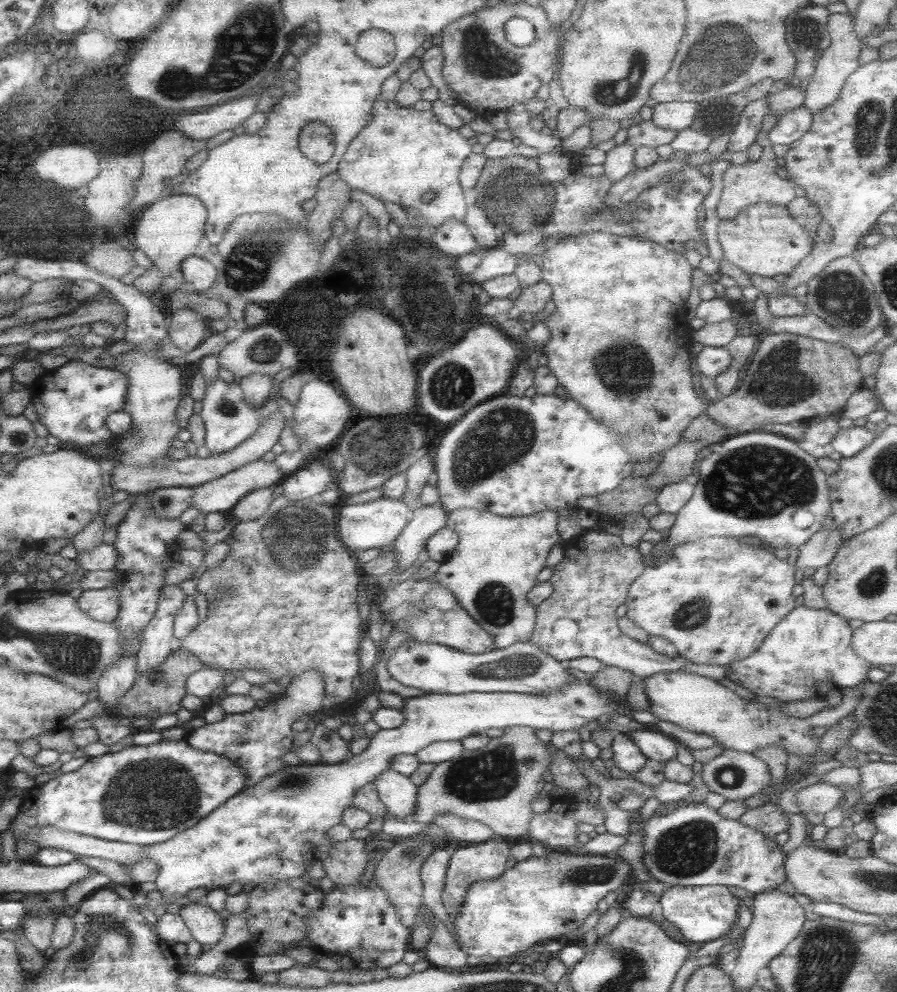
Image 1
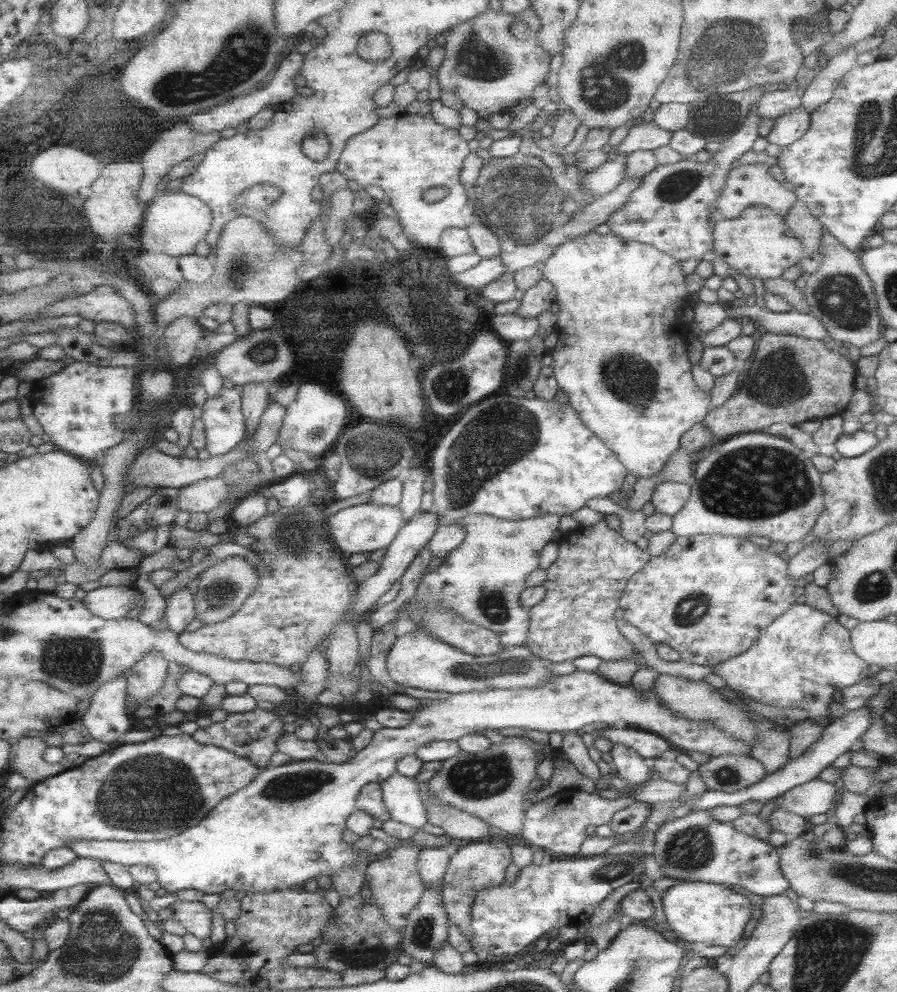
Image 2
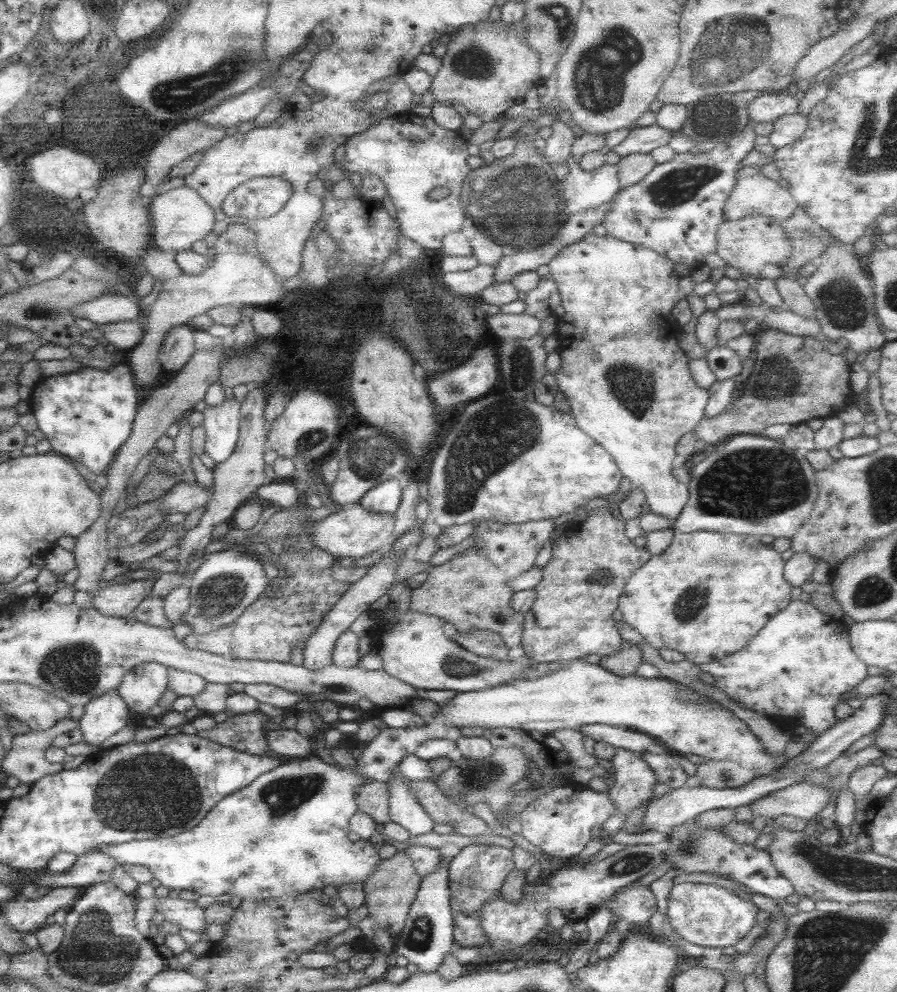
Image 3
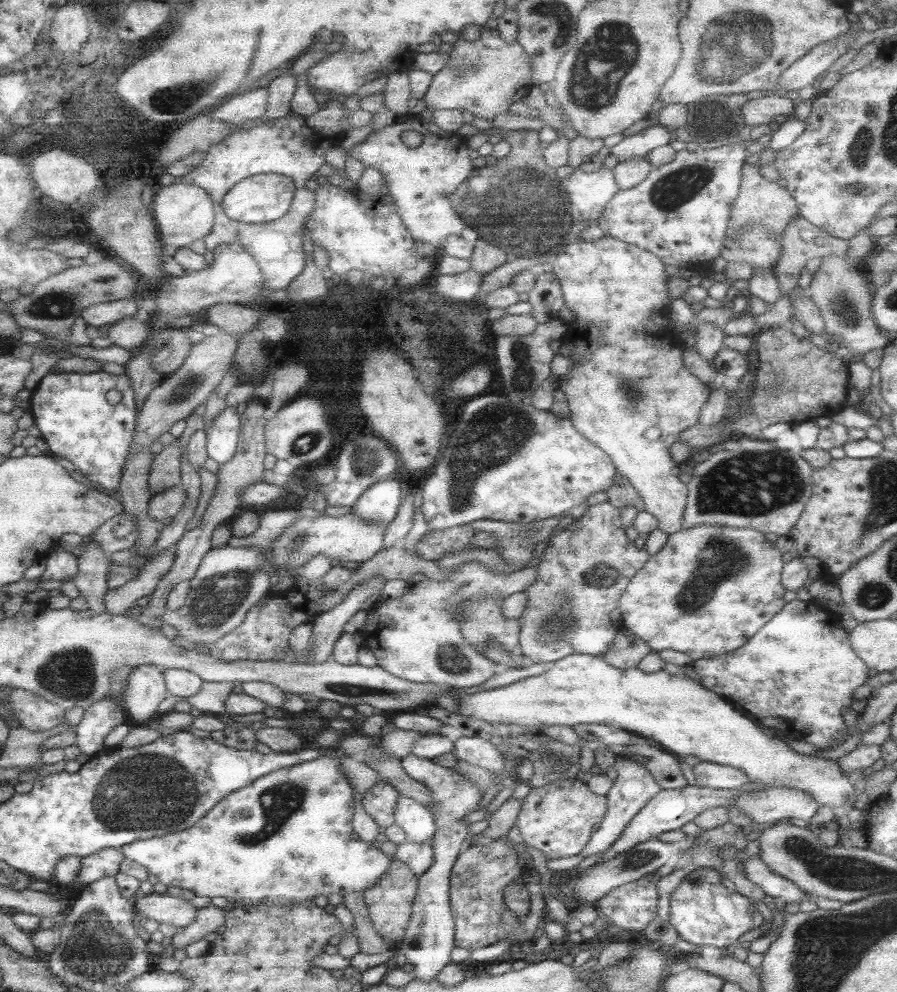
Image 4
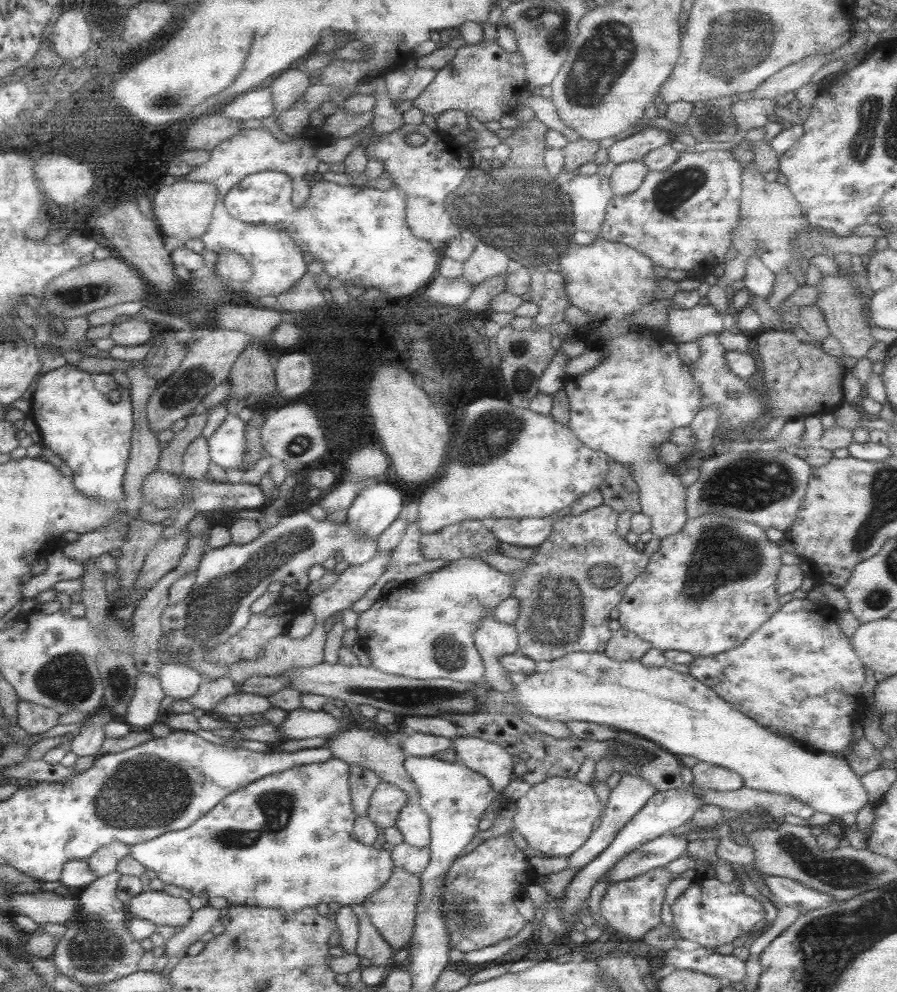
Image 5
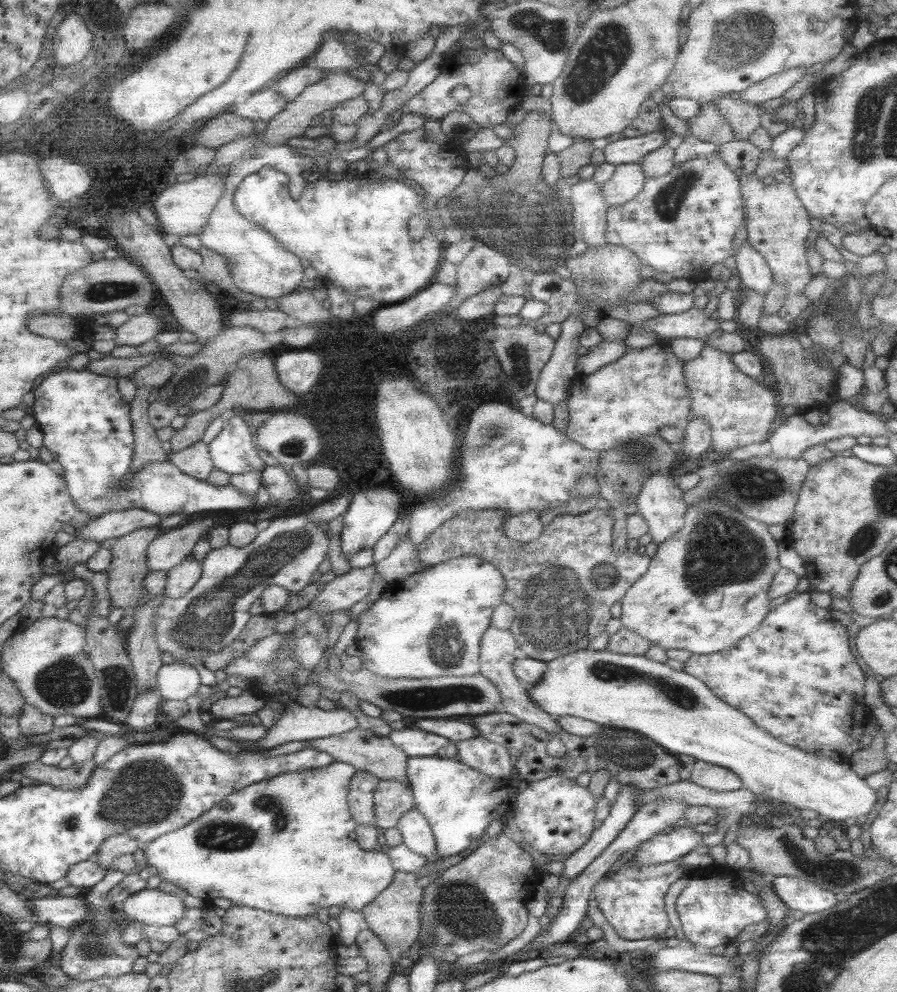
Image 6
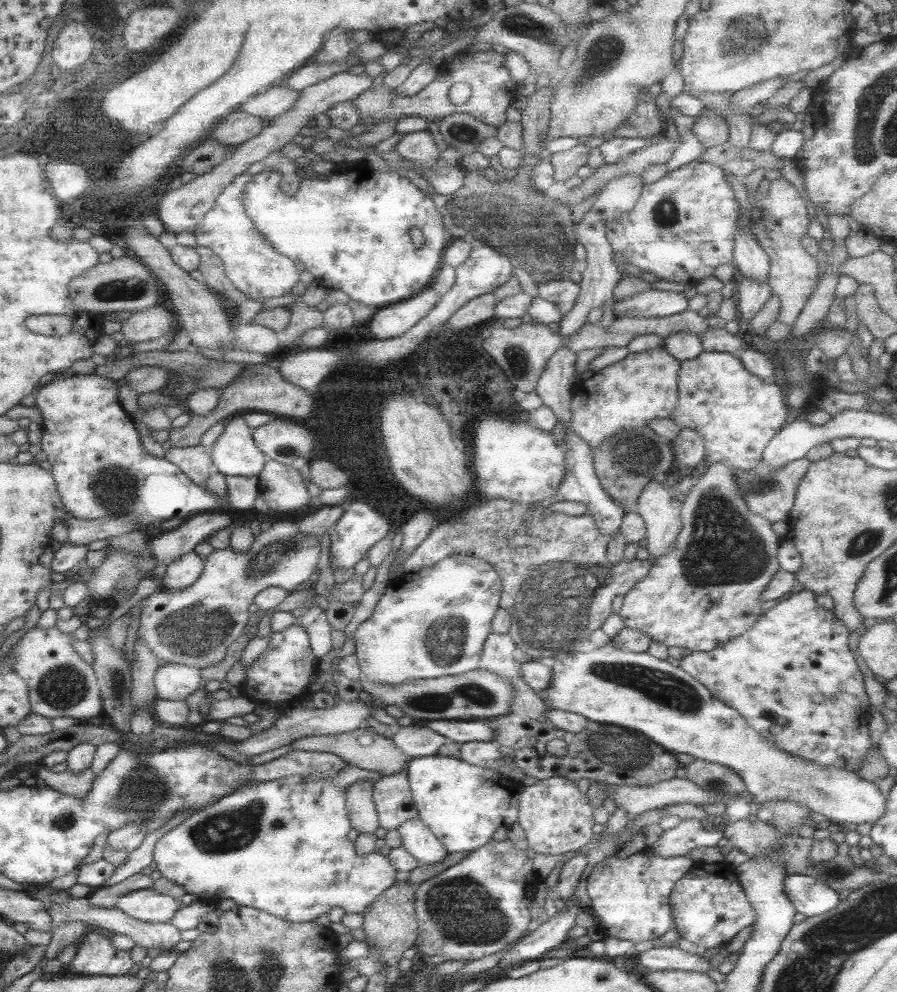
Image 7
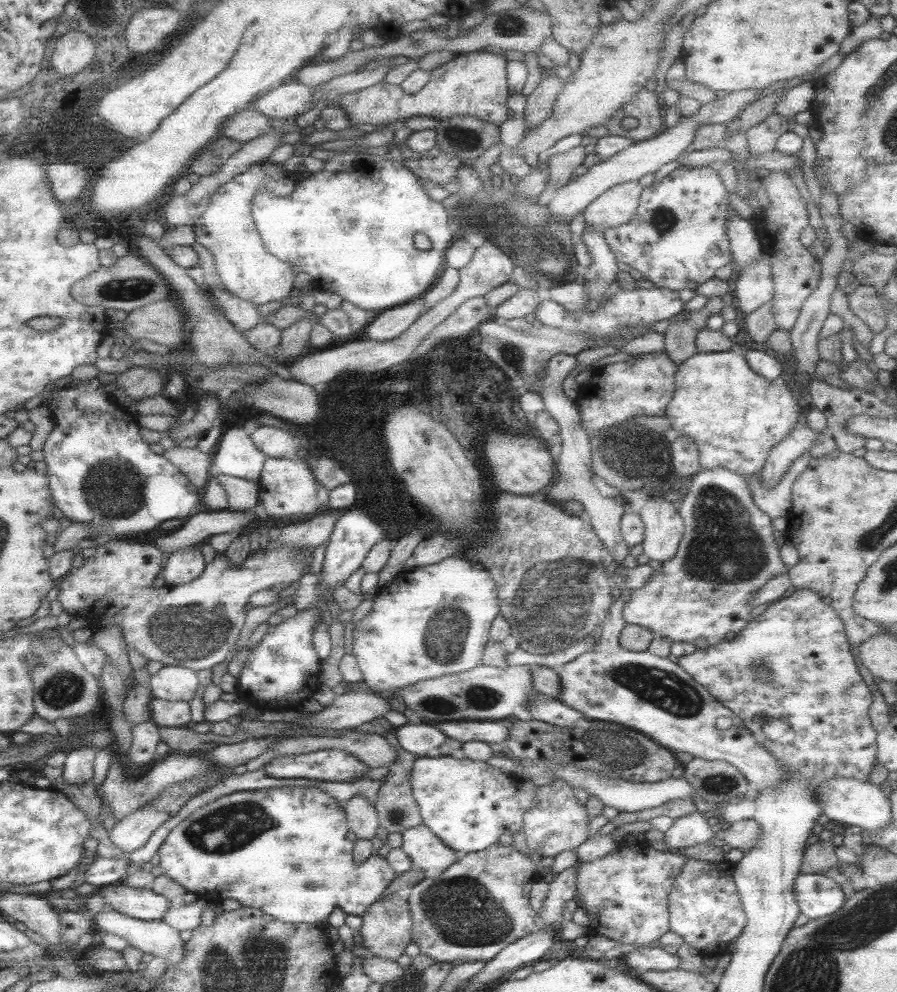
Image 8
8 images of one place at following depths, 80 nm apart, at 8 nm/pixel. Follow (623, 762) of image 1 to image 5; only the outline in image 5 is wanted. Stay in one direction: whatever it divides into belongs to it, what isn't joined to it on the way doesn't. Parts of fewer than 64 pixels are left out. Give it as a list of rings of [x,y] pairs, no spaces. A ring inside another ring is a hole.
[[[634,773],[621,775],[617,785],[609,791],[607,798],[607,805],[599,818],[599,825],[587,837],[587,840],[574,850],[567,857],[569,868],[581,868],[585,866],[590,860],[593,860],[604,848],[615,838],[615,835],[621,827],[653,796],[657,791],[650,784],[644,782],[642,778],[635,776]]]

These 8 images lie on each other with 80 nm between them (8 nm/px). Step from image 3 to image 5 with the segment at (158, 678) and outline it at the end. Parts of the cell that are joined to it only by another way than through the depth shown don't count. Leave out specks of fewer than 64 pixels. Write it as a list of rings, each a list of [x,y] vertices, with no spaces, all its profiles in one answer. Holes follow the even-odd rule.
[[[138,672],[133,695],[121,721],[131,729],[148,729],[157,720],[160,701],[165,697],[155,676]]]

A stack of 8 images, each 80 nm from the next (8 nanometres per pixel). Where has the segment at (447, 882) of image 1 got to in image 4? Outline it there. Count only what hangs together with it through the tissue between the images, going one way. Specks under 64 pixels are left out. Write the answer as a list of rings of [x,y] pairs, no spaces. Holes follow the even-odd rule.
[[[504,841],[466,845],[460,851],[451,867],[448,884],[455,947],[470,952],[507,937],[507,933],[517,925],[517,920],[503,902],[503,888],[520,878],[524,871],[518,864],[518,853]]]

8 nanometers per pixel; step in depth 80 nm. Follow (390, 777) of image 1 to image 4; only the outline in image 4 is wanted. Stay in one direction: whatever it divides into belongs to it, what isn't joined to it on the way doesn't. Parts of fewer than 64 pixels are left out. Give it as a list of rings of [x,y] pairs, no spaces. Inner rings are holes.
[[[399,795],[393,809],[394,825],[403,832],[406,841],[428,843],[434,826],[430,810],[422,804]]]

